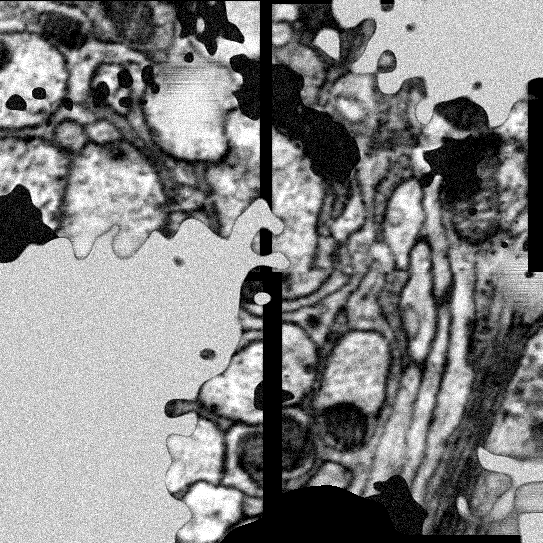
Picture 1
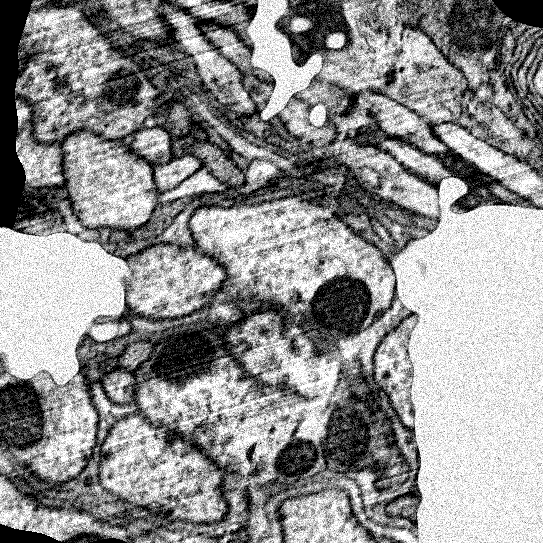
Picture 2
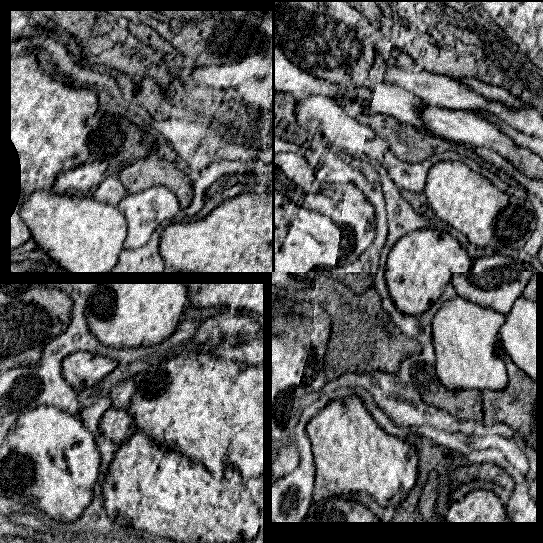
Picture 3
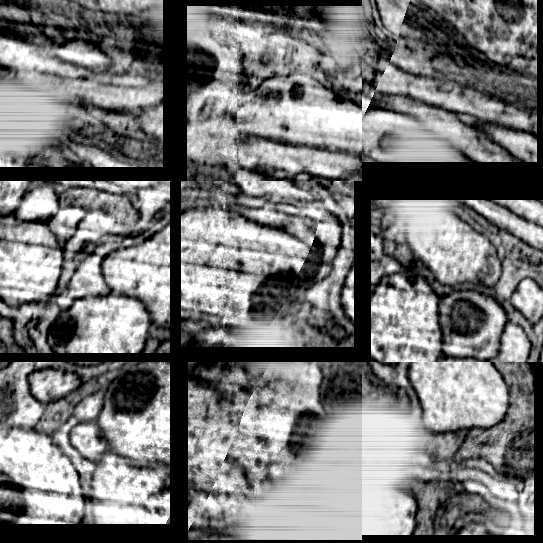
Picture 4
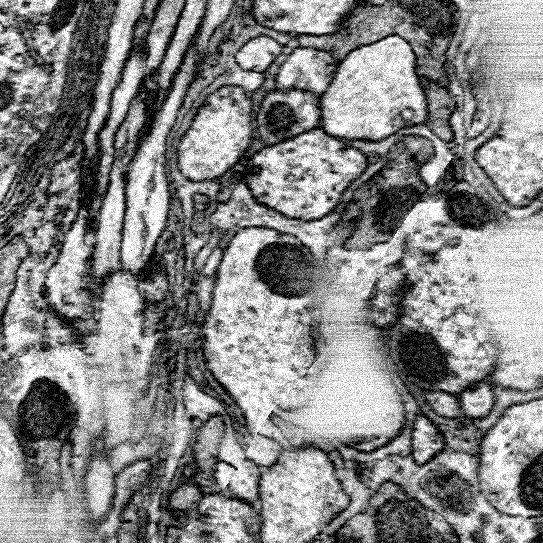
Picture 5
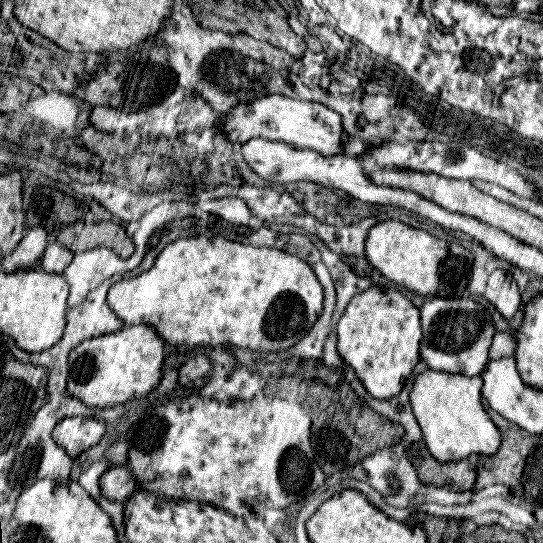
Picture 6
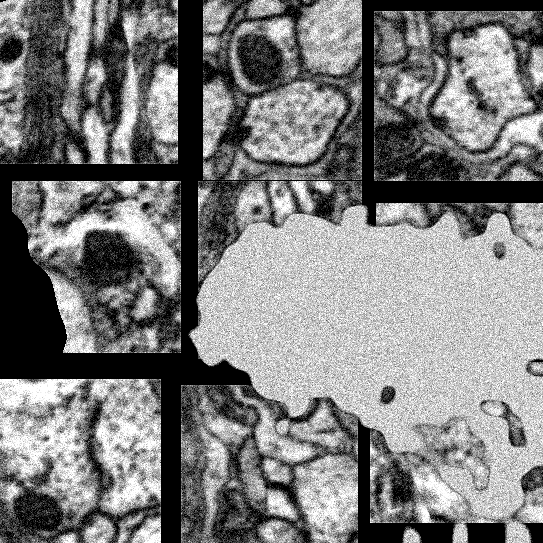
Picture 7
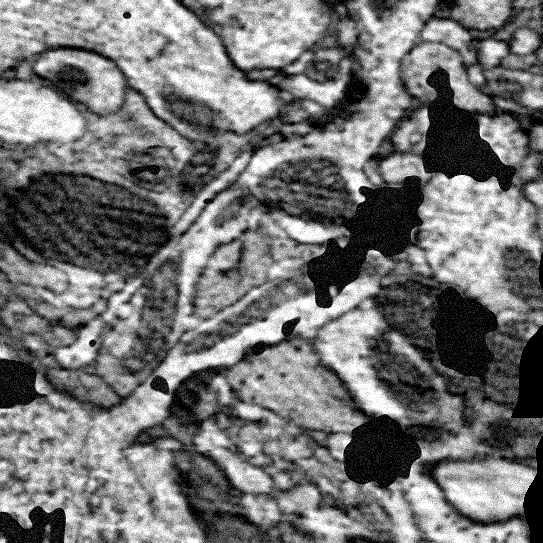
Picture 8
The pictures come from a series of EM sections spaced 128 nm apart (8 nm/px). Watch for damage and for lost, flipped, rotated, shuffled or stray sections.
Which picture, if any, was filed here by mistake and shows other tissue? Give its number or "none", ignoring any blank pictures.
8

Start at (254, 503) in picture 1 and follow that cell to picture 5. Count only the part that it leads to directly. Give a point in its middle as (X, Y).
(308, 68)

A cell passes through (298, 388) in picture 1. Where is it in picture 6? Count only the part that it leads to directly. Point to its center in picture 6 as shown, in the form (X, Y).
(380, 334)

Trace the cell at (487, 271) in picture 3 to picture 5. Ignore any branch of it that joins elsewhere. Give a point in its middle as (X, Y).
(282, 113)

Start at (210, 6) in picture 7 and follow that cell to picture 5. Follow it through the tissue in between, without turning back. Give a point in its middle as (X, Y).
(257, 54)

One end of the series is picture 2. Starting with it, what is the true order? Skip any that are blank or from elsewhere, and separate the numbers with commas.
2, 5, 4, 7, 6, 3, 1

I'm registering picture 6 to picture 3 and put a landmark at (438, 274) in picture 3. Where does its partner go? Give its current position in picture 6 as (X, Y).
(413, 347)

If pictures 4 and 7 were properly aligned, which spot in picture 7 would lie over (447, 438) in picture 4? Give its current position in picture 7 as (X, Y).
(388, 29)

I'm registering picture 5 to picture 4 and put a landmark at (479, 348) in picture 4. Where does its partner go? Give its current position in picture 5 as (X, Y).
(308, 89)

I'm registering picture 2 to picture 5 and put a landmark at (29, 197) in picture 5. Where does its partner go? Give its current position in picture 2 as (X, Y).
(524, 105)

